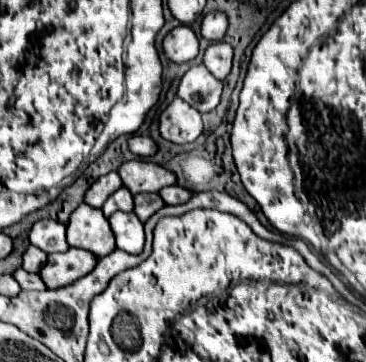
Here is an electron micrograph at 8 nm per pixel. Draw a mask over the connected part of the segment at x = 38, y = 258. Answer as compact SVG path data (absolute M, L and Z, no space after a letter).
M29 246L29 248L23 252L23 268L25 268L27 272L35 272L35 274L37 274L37 270L43 268L43 262L47 262L47 256L45 256L39 248Z

